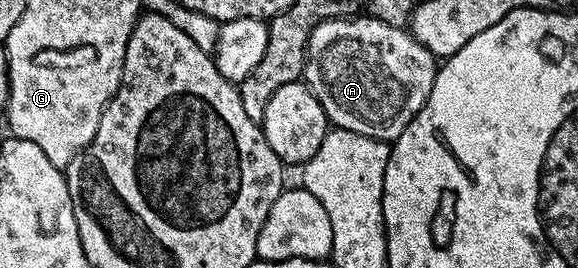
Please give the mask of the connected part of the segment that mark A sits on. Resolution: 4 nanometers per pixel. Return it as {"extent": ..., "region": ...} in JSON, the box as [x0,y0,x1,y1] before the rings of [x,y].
{"extent":[302,17,439,141],"region":[[[369,17],[326,19],[316,29],[306,46],[306,64],[302,70],[306,88],[320,101],[327,120],[334,127],[360,133],[364,137],[393,141],[420,113],[428,93],[432,93],[432,81],[436,77],[439,60],[416,41],[406,27],[384,25],[384,21]]]}

